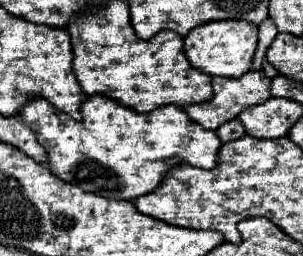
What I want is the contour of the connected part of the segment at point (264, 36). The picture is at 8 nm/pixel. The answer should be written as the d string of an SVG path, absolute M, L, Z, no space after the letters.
M268 18L258 27L259 40L253 59L253 70L260 70L262 68L262 63L265 60L266 51L278 33L278 30L274 23L270 22L272 21Z

